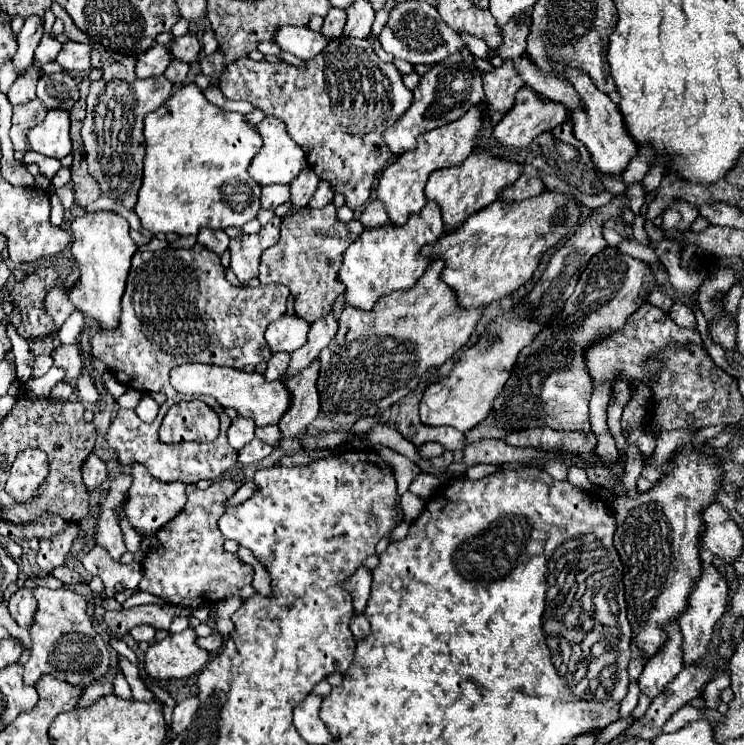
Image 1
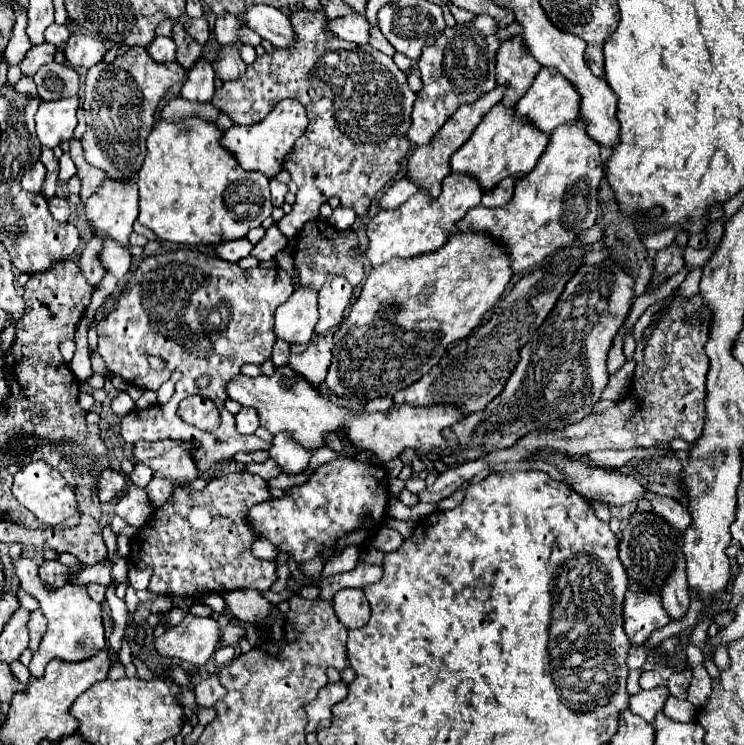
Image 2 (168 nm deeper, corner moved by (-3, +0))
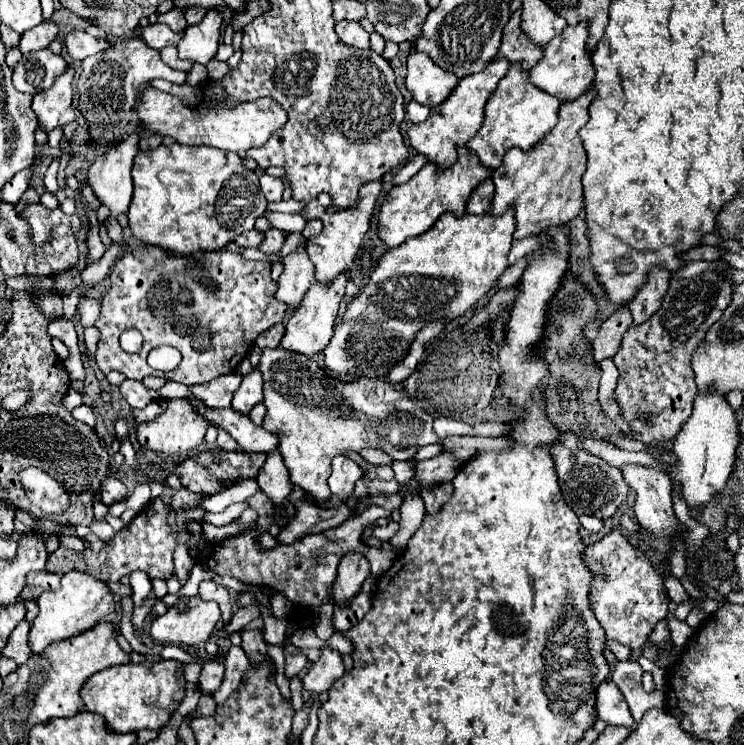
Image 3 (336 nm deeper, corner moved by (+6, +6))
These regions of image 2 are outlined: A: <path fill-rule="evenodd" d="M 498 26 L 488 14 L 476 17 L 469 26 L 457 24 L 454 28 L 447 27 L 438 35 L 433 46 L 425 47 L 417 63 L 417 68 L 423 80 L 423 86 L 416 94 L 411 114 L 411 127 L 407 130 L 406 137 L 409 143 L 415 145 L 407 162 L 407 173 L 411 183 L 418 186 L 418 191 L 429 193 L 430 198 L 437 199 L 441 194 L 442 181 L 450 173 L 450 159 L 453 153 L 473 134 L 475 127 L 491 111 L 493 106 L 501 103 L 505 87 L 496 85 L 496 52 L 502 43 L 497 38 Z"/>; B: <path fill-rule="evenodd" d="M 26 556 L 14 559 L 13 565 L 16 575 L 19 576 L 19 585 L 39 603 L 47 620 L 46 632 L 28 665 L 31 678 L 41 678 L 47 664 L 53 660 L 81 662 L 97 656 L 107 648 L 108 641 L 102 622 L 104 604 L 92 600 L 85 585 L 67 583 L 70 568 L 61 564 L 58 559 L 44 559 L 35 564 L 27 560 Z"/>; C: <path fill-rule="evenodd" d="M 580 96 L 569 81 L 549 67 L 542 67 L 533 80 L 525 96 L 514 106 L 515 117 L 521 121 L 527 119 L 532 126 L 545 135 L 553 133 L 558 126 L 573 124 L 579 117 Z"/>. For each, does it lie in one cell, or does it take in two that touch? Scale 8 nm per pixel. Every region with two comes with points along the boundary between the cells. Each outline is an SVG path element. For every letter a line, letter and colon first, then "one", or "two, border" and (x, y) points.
A: two, border (496, 85), (475, 101), (463, 103), (426, 144), (416, 146)
B: two, border (39, 562), (38, 576), (44, 582), (52, 588), (66, 583)
C: one

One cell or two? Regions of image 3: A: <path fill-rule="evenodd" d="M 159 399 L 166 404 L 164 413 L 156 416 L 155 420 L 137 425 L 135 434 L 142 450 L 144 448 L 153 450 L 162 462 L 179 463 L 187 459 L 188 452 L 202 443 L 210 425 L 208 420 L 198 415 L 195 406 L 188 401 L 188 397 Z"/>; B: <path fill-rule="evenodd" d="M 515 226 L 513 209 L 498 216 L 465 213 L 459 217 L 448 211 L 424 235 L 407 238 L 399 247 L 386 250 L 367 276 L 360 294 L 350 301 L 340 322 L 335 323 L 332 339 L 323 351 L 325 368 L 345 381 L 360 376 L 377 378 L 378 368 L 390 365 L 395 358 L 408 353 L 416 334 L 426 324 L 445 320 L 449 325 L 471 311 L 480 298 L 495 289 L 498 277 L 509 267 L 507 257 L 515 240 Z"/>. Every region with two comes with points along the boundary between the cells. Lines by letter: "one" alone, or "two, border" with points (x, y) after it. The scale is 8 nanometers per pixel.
A: one
B: one

